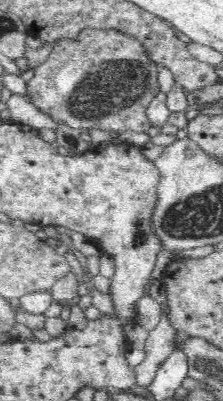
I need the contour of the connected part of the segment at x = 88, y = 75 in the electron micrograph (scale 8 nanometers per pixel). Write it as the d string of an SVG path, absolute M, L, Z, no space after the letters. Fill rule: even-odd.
M88 27L82 28L76 36L55 38L50 43L50 50L42 62L34 64L22 77L23 96L27 104L38 108L46 118L86 132L93 128L112 128L120 133L126 130L148 132L152 124L146 114L146 105L159 88L157 74L156 62L149 57L147 42L114 27Z

